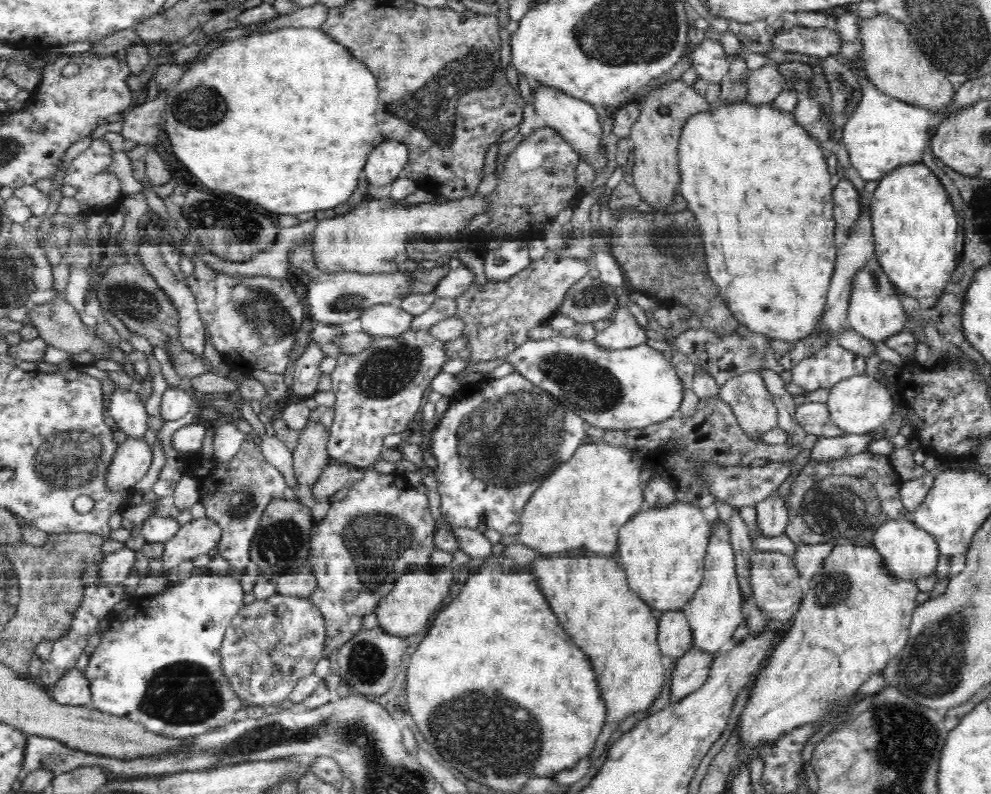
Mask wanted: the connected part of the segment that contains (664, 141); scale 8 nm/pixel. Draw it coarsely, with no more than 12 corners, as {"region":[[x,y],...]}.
{"region":[[681,78],[649,89],[628,136],[633,183],[669,213],[680,133],[712,107]]}

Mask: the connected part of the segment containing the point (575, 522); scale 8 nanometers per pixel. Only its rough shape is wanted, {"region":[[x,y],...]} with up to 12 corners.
{"region":[[586,442],[530,496],[518,542],[540,554],[612,554],[642,509],[630,450]]}

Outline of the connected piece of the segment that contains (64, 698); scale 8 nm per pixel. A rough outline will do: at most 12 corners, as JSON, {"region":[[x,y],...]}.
{"region":[[84,672],[63,674],[50,690],[61,705],[90,704]]}

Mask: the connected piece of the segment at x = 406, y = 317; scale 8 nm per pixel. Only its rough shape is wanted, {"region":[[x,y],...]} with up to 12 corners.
{"region":[[399,303],[364,310],[362,331],[396,337],[410,330],[414,316]]}

